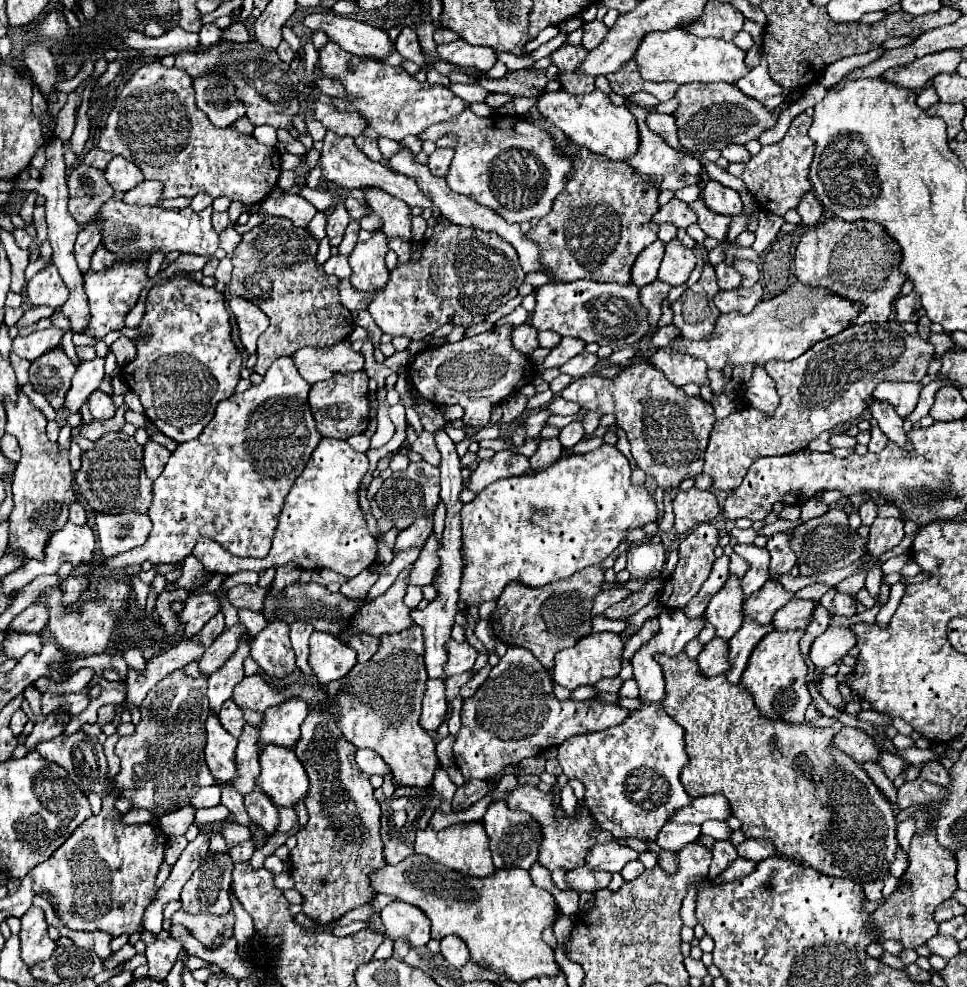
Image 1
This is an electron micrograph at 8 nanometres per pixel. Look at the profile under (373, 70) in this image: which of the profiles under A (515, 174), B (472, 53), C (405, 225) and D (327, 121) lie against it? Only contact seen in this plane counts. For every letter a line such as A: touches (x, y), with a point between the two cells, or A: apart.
A: touches (443, 121)
B: apart
C: apart
D: touches (349, 112)

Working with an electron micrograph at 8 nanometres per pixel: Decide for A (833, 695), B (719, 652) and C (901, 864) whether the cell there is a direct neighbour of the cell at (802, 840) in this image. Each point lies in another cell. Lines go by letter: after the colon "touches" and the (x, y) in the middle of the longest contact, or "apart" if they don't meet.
A: apart
B: touches (705, 675)
C: touches (894, 859)

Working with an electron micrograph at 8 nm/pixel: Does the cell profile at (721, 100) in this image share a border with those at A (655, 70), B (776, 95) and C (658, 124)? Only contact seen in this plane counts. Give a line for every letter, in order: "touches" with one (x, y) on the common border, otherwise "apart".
A: touches (708, 82)
B: touches (757, 99)
C: touches (676, 133)

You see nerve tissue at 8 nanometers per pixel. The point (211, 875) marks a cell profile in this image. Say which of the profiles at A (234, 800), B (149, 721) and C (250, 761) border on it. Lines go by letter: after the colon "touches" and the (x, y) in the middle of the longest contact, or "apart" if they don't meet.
A: apart
B: apart
C: apart

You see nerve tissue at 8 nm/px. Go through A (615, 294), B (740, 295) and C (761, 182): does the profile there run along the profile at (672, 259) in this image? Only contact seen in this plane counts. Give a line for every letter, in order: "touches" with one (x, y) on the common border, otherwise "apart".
A: apart
B: apart
C: apart

